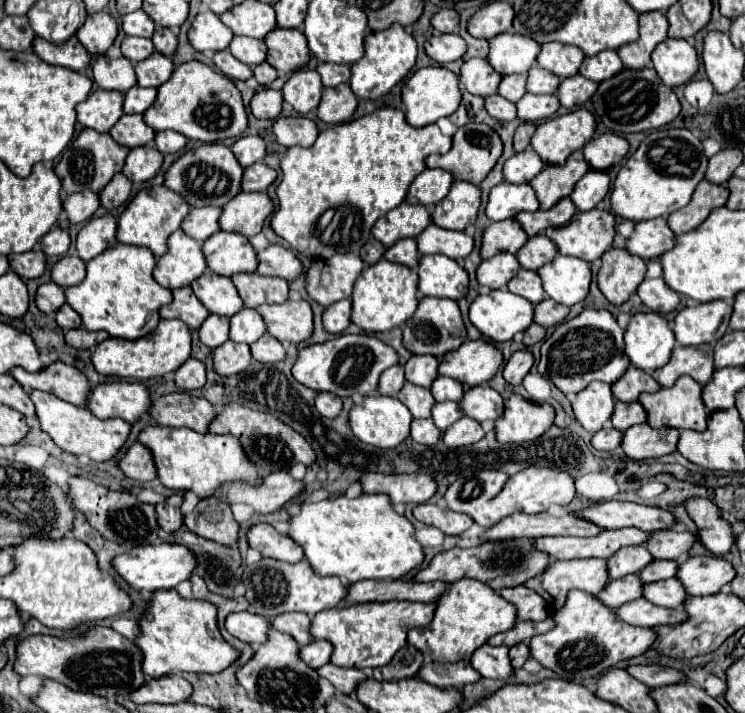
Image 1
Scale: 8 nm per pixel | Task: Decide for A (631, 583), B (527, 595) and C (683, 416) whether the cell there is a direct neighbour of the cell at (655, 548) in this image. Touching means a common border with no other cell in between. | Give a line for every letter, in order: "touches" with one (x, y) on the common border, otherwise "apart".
A: apart
B: apart
C: apart

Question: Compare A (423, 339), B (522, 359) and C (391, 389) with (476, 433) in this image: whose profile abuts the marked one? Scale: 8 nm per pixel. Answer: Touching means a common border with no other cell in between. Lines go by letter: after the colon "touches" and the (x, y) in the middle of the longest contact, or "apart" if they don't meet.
A: apart
B: apart
C: apart

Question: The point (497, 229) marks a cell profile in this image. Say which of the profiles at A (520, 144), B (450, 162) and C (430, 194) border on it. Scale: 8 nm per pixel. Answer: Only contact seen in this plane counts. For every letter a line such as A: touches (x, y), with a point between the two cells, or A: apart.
A: apart
B: apart
C: apart

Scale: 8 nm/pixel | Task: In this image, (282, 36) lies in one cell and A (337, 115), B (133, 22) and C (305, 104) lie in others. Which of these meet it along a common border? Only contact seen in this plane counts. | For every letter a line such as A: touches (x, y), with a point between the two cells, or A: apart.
A: apart
B: apart
C: touches (296, 70)

